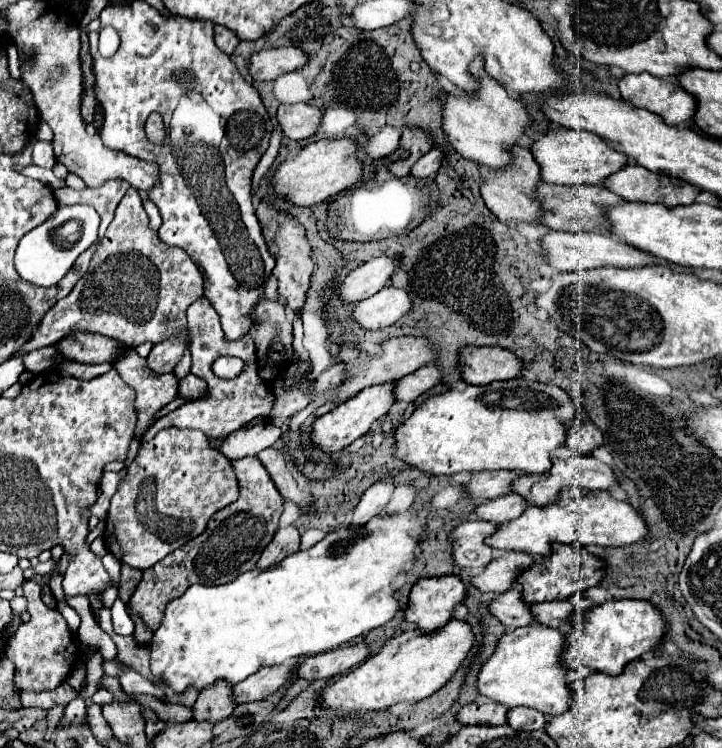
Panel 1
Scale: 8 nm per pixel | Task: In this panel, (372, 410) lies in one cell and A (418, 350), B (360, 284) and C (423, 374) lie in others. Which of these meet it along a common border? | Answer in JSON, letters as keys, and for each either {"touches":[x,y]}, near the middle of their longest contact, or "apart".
{"A":{"touches":[361,391]},"B":"apart","C":{"touches":[393,392]}}

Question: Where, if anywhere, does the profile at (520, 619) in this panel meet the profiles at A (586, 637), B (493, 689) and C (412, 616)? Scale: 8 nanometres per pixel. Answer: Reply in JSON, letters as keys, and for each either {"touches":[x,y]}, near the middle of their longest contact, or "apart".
{"A":"apart","B":{"touches":[525,625]},"C":"apart"}

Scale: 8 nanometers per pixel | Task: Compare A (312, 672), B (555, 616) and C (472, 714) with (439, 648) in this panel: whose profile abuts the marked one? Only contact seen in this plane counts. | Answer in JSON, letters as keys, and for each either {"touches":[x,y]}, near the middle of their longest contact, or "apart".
{"A":{"touches":[351,669]},"B":"apart","C":"apart"}

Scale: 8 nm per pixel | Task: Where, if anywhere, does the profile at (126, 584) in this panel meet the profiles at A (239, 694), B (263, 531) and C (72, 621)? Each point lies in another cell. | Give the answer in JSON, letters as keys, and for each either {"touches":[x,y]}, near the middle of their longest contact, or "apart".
{"A":"apart","B":{"touches":[136,588]},"C":"apart"}

